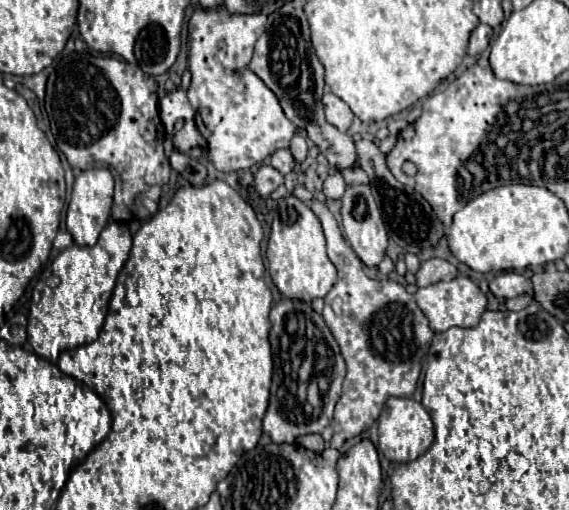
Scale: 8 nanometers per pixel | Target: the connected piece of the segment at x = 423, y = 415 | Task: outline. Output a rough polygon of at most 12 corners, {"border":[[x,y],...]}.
{"border":[[391,397],[379,417],[389,461],[423,455],[435,429],[411,397]]}

